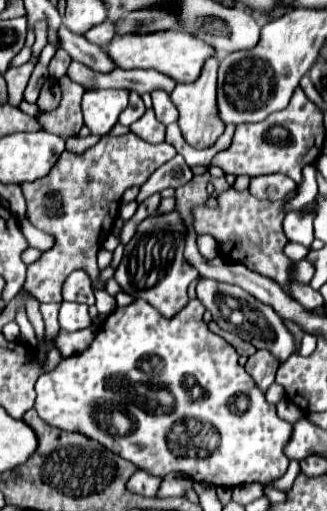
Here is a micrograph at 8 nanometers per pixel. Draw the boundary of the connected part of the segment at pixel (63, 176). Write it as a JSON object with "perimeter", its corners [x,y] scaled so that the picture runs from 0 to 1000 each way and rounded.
{"perimeter":[[[407,260],[370,268],[321,264],[254,303],[199,295],[144,346],[70,358],[64,366],[83,389],[83,425],[95,440],[168,464],[168,483],[138,491],[113,515],[83,523],[76,566],[125,593],[187,593],[187,562],[211,534],[235,526],[254,526],[278,542],[284,566],[321,566],[321,550],[303,546],[297,495],[346,452],[370,382],[401,362],[437,362],[535,303],[541,295],[517,280],[462,284]]]}

